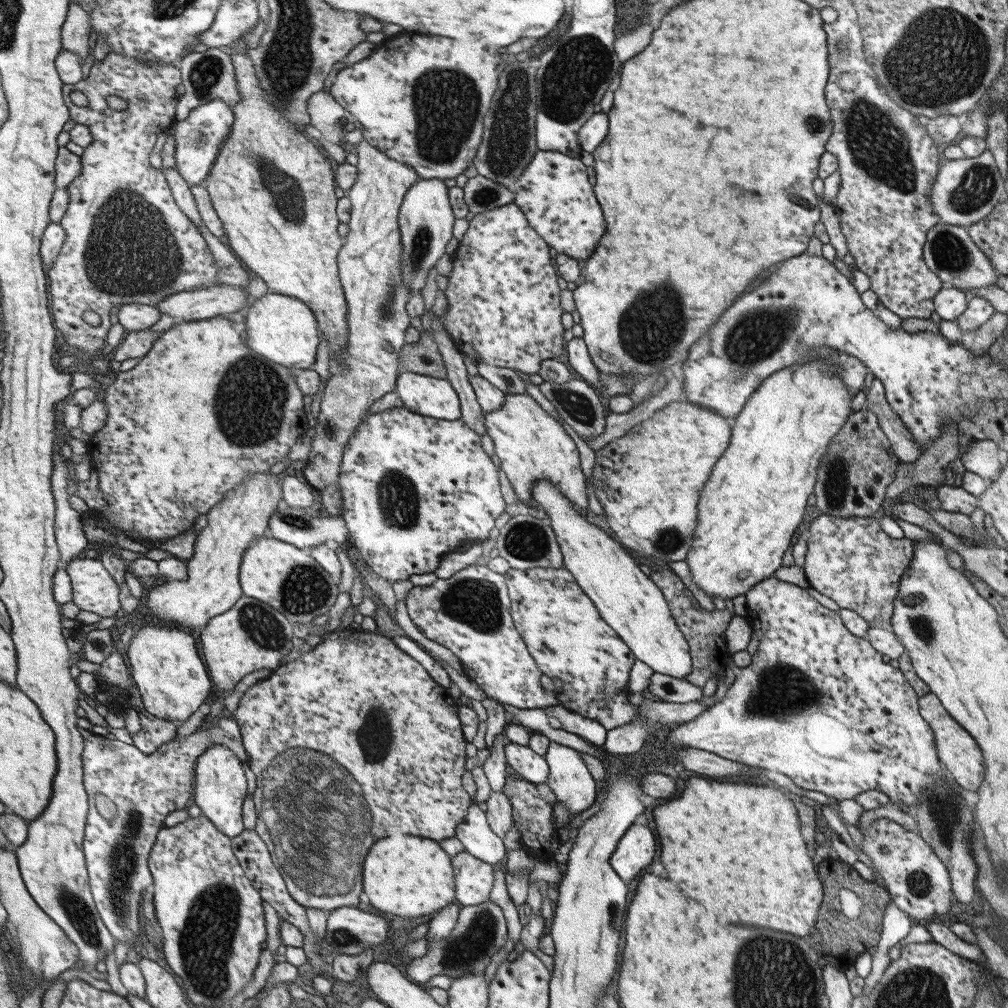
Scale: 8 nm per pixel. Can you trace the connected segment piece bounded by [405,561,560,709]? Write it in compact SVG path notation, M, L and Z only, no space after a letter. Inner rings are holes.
M484 561L470 565L447 579L437 579L430 586L413 587L405 599L410 619L430 640L451 650L462 663L464 673L486 693L489 699L511 704L516 708L547 708L560 704L557 696L544 688L540 682L543 671L528 654L524 640L514 628L511 618L511 600L506 577L490 570Z

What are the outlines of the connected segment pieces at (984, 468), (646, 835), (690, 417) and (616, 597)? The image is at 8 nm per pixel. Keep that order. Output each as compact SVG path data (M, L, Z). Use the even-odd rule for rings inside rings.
M984 438L973 440L961 456L961 461L967 471L980 475L991 484L1002 473L998 452L999 446L994 441Z
M632 825L628 831L628 838L624 838L624 846L616 851L616 858L612 858L612 866L620 870L620 878L624 882L634 880L642 868L646 868L656 856L656 840L647 826Z
M688 400L671 402L662 410L656 410L652 419L639 424L636 432L626 432L624 440L617 438L596 452L593 486L605 512L601 521L610 532L616 533L616 538L628 547L628 550L636 553L637 557L647 562L653 560L652 557L666 562L685 560L693 545L692 532L696 530L698 518L698 496L706 480L710 478L714 464L730 444L732 424L731 420L722 418L720 414L702 405Z
M536 481L534 486L534 501L551 520L551 527L555 532L565 569L571 571L575 581L586 590L586 594L596 598L596 606L600 606L601 616L608 626L615 630L616 634L631 648L635 658L645 662L654 672L673 676L672 678L685 679L694 668L694 660L691 658L690 644L686 644L683 632L678 629L670 607L663 592L655 582L652 582L644 572L640 572L636 560L616 542L612 540L604 530L598 528L598 524L590 524L586 518L580 516L576 508L572 508L570 499L550 481Z

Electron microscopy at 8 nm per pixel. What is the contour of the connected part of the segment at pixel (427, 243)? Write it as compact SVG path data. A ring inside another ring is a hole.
M438 179L418 180L405 194L404 201L399 209L398 224L401 232L401 245L404 246L404 252L401 256L402 283L406 289L418 292L426 286L426 276L436 266L436 262L446 254L446 244L452 238L452 226L454 226L454 214L452 206L448 202L448 188L444 182Z

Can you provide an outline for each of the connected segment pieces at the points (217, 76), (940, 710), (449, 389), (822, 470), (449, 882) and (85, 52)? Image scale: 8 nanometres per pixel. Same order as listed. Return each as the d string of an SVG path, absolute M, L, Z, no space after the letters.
M209 48L205 52L193 52L184 57L180 66L183 70L183 84L186 85L187 94L179 99L178 120L186 120L193 110L218 99L229 102L233 107L241 101L237 68L233 55L226 50Z
M933 693L920 697L922 715L931 725L935 739L936 752L940 762L949 770L950 777L966 790L976 791L981 788L985 775L985 764L981 748L974 737L961 724L951 717L940 698Z
M404 372L400 374L396 394L404 407L416 414L440 420L459 421L460 403L449 380L430 375Z
M867 409L854 412L848 417L848 421L846 421L842 430L832 439L826 454L820 461L818 476L814 485L816 508L819 508L824 515L838 518L874 517L885 507L886 488L892 484L895 478L896 466L899 463L900 460L894 454L890 441L878 425L877 417Z
M410 834L400 836L378 840L376 850L368 854L368 866L364 866L364 892L370 904L402 918L418 918L450 906L456 896L457 882L448 853L434 842L435 839Z
M74 3L71 5L71 12L67 20L67 24L63 28L63 48L71 50L72 52L80 53L83 56L83 63L85 58L88 58L92 54L92 46L90 46L90 38L92 38L93 24L91 23L91 14L80 3Z

